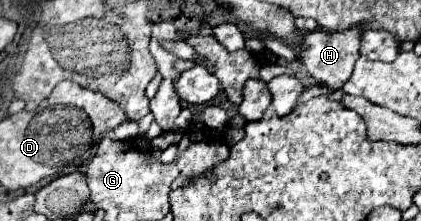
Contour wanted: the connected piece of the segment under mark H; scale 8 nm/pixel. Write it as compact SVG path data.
M355 25L349 31L341 33L329 33L329 31L311 31L301 37L301 41L295 45L295 49L303 49L299 53L299 59L305 63L307 71L323 85L331 89L341 89L343 83L351 77L353 65L359 59L359 41L361 41L361 25Z

